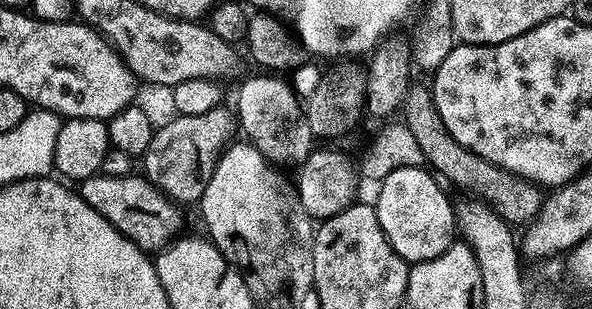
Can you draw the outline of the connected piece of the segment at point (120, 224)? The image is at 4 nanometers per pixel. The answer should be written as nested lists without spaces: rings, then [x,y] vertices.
[[[143,175],[87,177],[79,182],[78,192],[83,201],[98,211],[98,215],[105,217],[119,233],[126,235],[142,251],[159,251],[171,245],[184,225],[181,206]]]

